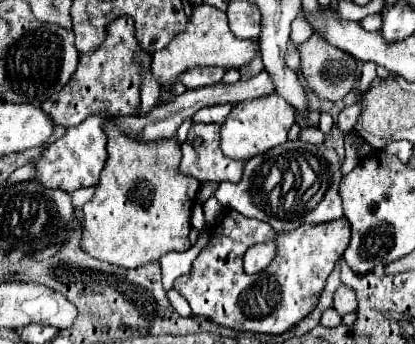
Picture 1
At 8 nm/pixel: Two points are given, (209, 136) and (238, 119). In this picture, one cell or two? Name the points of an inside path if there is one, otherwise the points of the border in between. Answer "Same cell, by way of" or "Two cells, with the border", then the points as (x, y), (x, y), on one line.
Two cells, with the border (222, 124), (220, 129), (220, 147), (223, 151), (223, 154), (226, 154), (229, 158), (234, 158), (235, 160), (243, 161), (244, 163)

